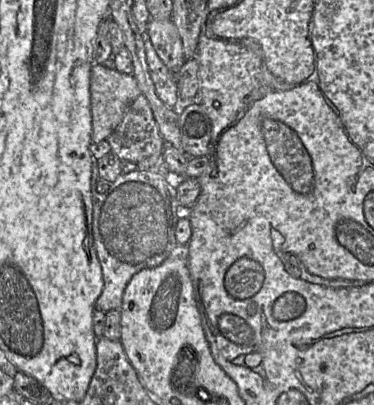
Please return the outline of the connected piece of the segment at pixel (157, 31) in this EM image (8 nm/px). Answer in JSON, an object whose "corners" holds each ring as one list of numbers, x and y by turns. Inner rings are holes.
{"corners":[[151,18,146,36,151,40,157,55,174,75,177,75,185,63,182,40,171,19]]}

